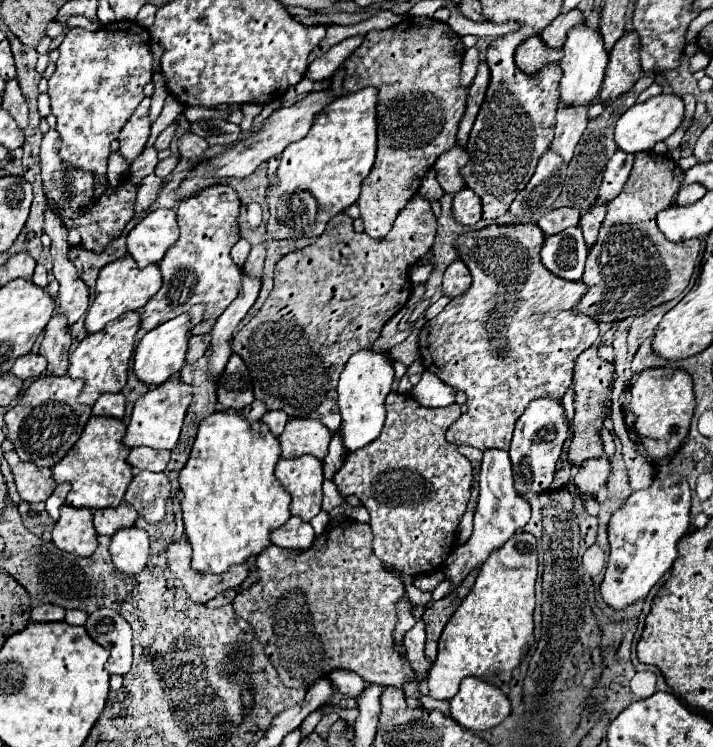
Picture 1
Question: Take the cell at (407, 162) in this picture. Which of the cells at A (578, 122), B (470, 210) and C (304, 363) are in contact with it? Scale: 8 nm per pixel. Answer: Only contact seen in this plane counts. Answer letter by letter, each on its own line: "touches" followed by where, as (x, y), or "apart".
A: apart
B: apart
C: touches (393, 222)

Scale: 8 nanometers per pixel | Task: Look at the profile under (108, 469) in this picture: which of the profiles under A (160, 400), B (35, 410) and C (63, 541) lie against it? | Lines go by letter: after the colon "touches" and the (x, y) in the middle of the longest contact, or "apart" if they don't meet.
A: touches (123, 437)
B: touches (73, 444)
C: touches (78, 507)

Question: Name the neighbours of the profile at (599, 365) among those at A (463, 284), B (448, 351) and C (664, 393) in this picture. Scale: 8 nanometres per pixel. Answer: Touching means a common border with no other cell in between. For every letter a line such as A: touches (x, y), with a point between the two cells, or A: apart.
A: apart
B: touches (574, 362)
C: apart

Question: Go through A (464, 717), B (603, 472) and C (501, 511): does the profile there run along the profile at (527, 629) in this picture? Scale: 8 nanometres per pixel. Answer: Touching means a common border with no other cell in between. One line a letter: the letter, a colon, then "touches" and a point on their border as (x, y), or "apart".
A: touches (478, 678)
B: apart
C: touches (498, 547)

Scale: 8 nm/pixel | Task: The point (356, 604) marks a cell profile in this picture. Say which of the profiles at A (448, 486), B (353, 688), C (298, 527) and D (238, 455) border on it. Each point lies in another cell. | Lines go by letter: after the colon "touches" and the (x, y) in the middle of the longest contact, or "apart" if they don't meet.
A: touches (372, 545)
B: touches (351, 671)
C: touches (291, 549)
D: touches (263, 550)

